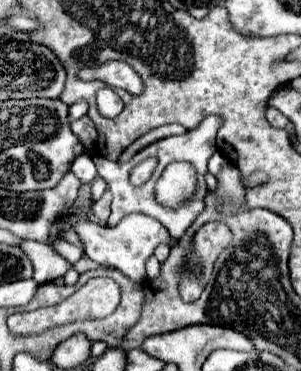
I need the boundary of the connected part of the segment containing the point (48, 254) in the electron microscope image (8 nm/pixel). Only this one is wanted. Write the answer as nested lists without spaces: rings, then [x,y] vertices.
[[[24,240],[20,244],[20,248],[28,254],[28,258],[34,264],[34,280],[38,284],[46,284],[58,276],[64,276],[66,270],[70,268],[70,264],[60,258],[48,244],[42,242],[34,242],[34,240]]]

